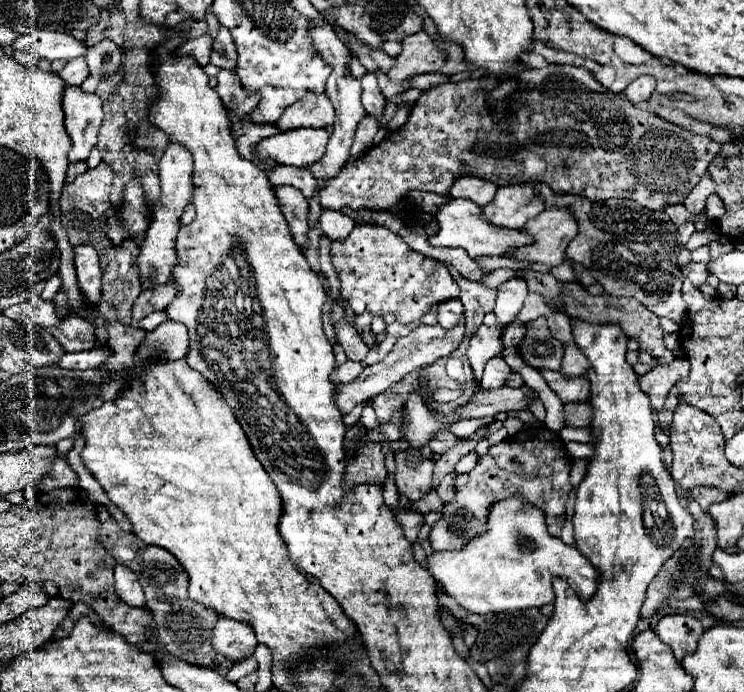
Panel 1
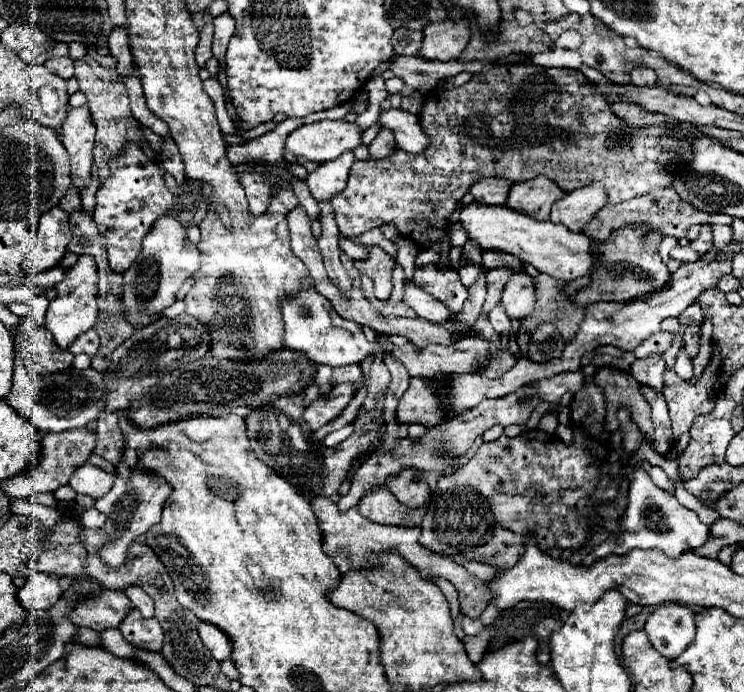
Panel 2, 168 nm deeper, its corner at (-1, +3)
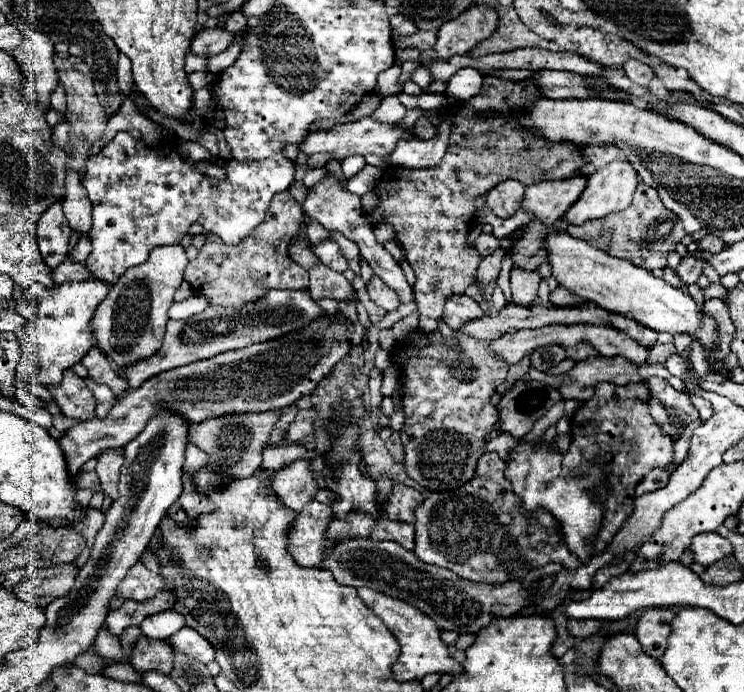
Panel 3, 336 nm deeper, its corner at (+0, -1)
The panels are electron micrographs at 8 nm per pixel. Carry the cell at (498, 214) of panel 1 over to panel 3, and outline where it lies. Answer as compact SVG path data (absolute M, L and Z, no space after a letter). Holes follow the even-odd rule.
M569 178L569 180L549 180L535 186L527 186L521 198L521 210L527 210L535 220L545 226L553 226L567 208L581 196L587 178Z

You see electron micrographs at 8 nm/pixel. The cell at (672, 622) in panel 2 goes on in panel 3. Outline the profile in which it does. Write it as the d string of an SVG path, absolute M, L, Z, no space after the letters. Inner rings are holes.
M653 608L639 618L635 636L649 656L659 660L665 654L667 640L671 636L673 618L675 618L675 612L671 608Z

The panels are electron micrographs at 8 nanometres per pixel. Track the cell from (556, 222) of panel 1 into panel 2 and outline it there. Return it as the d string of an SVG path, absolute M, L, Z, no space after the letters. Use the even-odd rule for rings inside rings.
M590 182L584 188L578 188L566 194L552 206L552 222L560 222L564 226L572 226L574 232L580 232L586 222L594 218L594 214L606 206L608 196L600 182Z

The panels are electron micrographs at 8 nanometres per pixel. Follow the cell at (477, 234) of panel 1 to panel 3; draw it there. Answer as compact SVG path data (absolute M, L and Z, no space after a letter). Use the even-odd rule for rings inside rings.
M567 232L547 234L547 262L549 262L553 276L561 288L565 288L589 302L595 302L609 312L633 318L639 324L653 328L657 332L669 332L669 334L685 332L691 338L697 338L705 348L705 358L721 374L727 374L723 360L717 360L711 356L711 352L717 348L717 340L719 340L717 330L715 330L717 324L713 318L699 312L697 304L693 302L693 298L689 294L681 292L679 288L673 288L663 278L653 276L649 270L639 268L627 260L609 256L603 250L591 246L589 242L569 236Z

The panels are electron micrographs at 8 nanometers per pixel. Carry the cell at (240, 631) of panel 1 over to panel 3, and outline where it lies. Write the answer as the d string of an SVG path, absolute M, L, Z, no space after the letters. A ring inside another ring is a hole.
M185 626L183 630L167 638L167 642L203 664L209 664L211 660L215 660L215 648L207 642L207 638L203 638L197 630L191 630L189 626Z

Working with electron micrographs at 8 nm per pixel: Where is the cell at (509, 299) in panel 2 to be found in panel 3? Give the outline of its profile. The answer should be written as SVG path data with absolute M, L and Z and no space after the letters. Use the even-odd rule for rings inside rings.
M511 270L511 294L517 306L531 306L537 298L539 288L539 274L527 270Z

